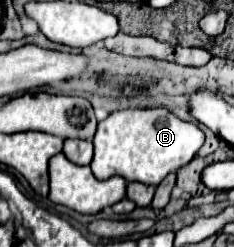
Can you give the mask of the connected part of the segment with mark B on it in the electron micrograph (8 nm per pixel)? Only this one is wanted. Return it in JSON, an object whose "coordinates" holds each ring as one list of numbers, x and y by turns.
{"coordinates":[[164,107,124,109,98,123,98,131,94,135,94,159,90,163,90,169,96,179,118,175,128,183,140,181,156,187,168,173,190,163,202,143,204,133,194,123,178,119]]}

